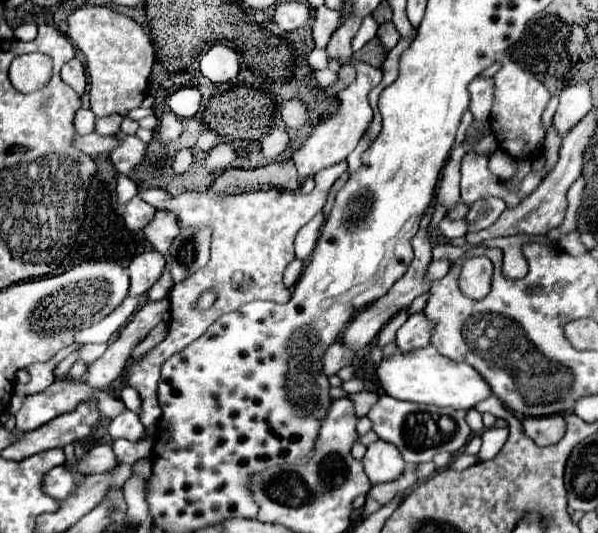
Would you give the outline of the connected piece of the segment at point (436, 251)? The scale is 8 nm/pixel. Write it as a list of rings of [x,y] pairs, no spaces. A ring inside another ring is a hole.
[[[439,243],[432,248],[432,258],[441,259],[447,257],[454,263],[456,259],[463,255],[462,249],[464,248],[457,248],[450,243]]]

